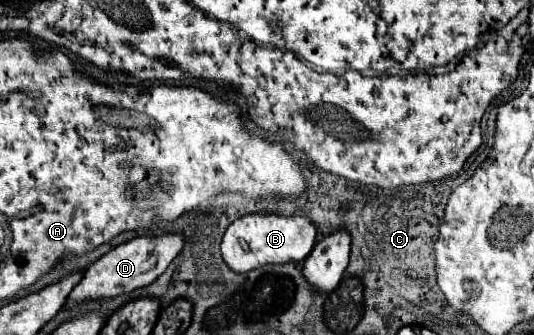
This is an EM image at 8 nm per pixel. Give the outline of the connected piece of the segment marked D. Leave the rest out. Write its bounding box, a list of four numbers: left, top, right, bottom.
[66,234,184,306]

